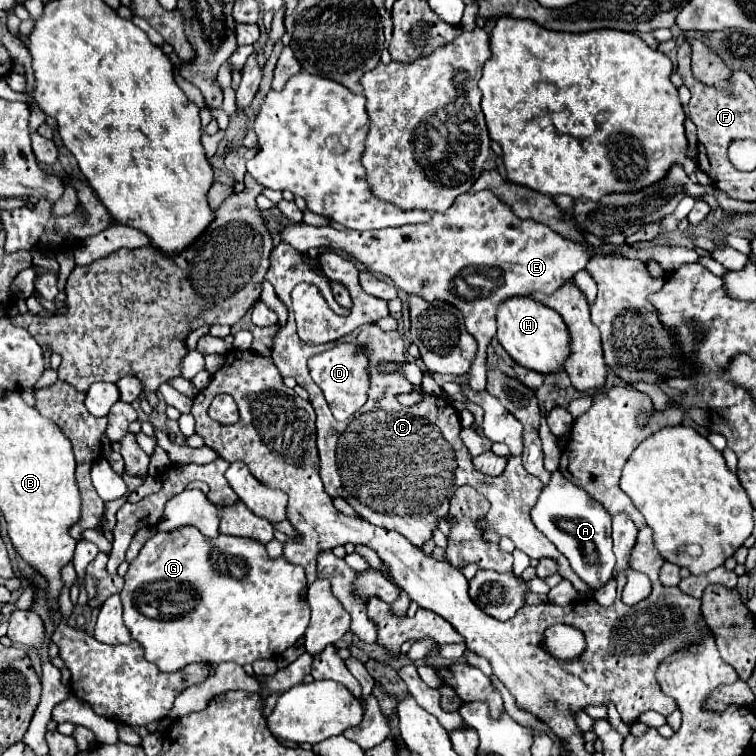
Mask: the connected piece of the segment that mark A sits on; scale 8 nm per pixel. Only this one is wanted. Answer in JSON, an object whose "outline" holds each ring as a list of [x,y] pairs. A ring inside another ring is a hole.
{"outline":[[[554,471],[550,483],[542,489],[538,503],[532,509],[532,521],[538,531],[542,531],[570,561],[572,569],[580,575],[580,579],[590,585],[592,591],[580,597],[590,597],[596,587],[604,585],[612,577],[616,559],[610,539],[610,515],[606,515],[606,511],[602,511],[602,507],[598,507],[598,503],[594,503],[590,495],[586,495],[586,491],[580,491],[578,487],[574,487],[574,483],[564,479],[560,471]]]}

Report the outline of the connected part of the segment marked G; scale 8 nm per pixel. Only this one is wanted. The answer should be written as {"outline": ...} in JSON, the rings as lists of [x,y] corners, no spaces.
{"outline":[[[182,527],[178,531],[170,531],[170,533],[156,533],[152,539],[146,541],[146,545],[140,549],[140,555],[130,563],[128,573],[124,575],[124,589],[120,593],[122,597],[122,605],[124,605],[124,623],[132,633],[132,639],[136,639],[146,653],[146,659],[150,663],[154,663],[160,671],[178,671],[188,663],[210,663],[210,665],[218,665],[218,663],[238,663],[238,665],[246,665],[246,663],[254,663],[256,659],[274,659],[280,657],[288,647],[296,645],[298,639],[304,635],[308,621],[310,621],[310,605],[306,601],[306,593],[308,593],[308,585],[306,585],[306,573],[300,565],[290,563],[286,557],[276,557],[272,559],[266,553],[266,547],[254,539],[242,539],[242,537],[230,537],[230,535],[218,535],[216,539],[208,539],[204,537],[196,527]]]}

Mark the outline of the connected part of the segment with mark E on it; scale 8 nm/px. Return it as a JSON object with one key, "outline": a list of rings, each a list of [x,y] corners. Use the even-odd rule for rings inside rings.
{"outline":[[[490,191],[462,193],[448,211],[434,213],[430,223],[424,225],[402,225],[380,231],[336,231],[334,227],[298,223],[282,227],[278,237],[298,253],[306,253],[310,247],[344,249],[370,271],[390,277],[402,291],[456,305],[464,313],[466,329],[478,341],[478,351],[468,371],[474,391],[486,387],[486,349],[496,335],[496,311],[500,303],[512,297],[532,297],[534,293],[552,295],[576,271],[586,269],[588,261],[596,255],[626,257],[622,253],[624,245],[578,243],[534,219],[520,219]]]}

